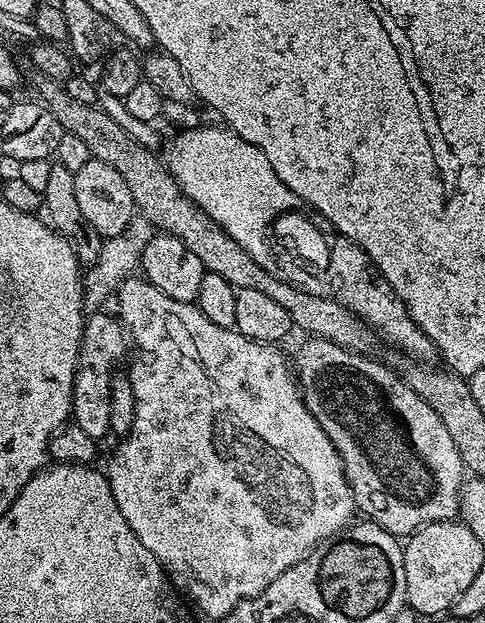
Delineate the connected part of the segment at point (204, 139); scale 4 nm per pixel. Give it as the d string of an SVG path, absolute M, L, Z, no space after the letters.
M207 123L200 124L198 129L185 129L178 134L179 138L168 147L165 152L165 164L174 175L175 180L183 186L183 193L190 197L209 215L209 219L217 222L227 234L245 251L251 253L255 261L263 261L266 258L267 249L263 246L263 240L275 224L275 218L281 211L292 208L292 198L287 195L279 197L284 192L281 179L277 179L277 171L273 171L273 163L265 155L263 149L253 147L253 143L242 141L238 135L226 127L214 129Z

